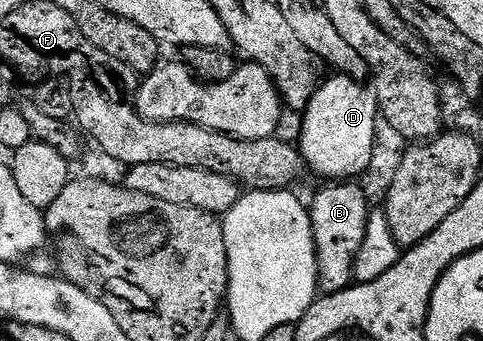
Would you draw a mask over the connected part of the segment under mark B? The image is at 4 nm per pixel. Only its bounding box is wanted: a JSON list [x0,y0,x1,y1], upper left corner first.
[308,182,372,295]

